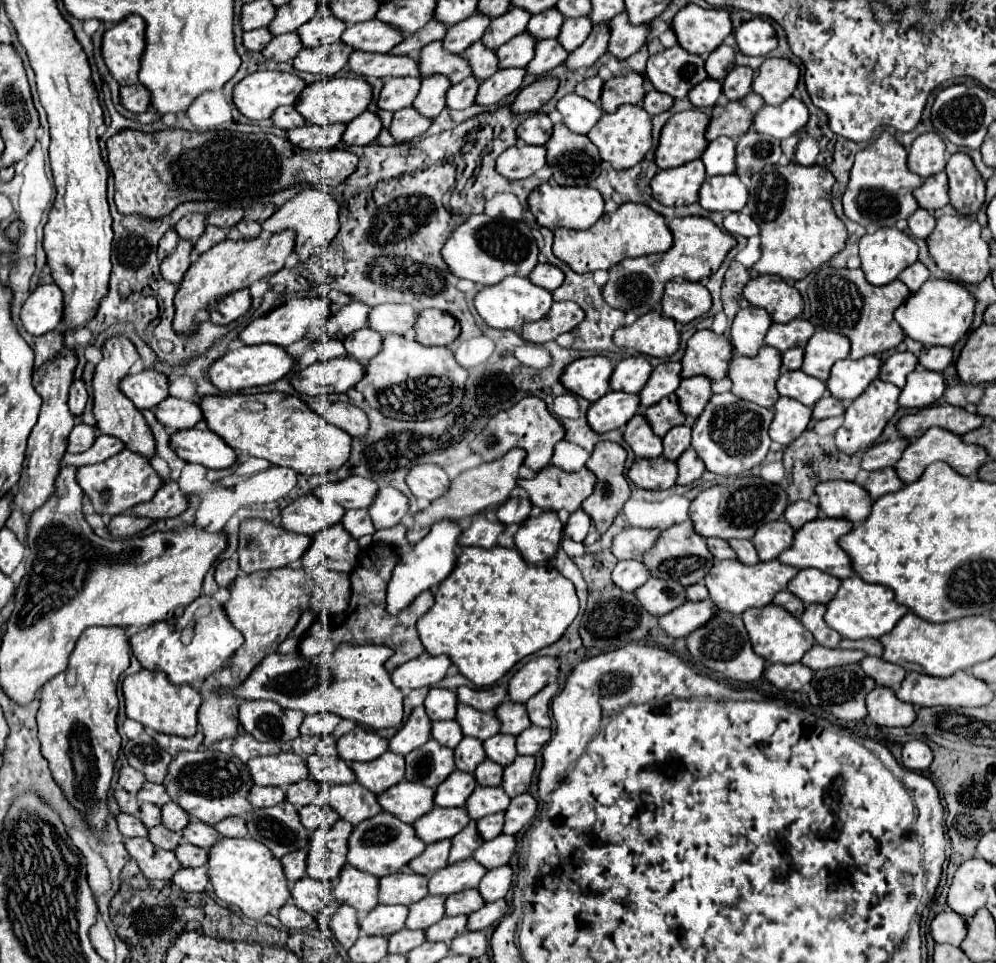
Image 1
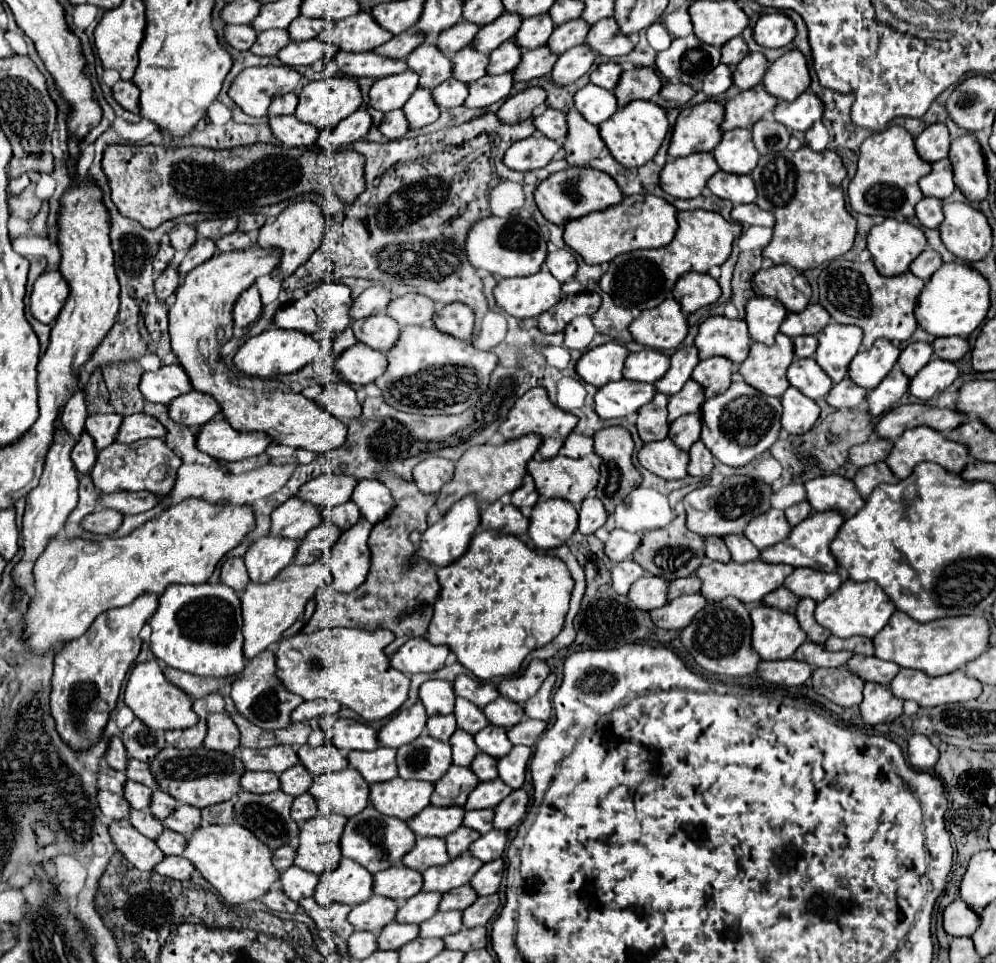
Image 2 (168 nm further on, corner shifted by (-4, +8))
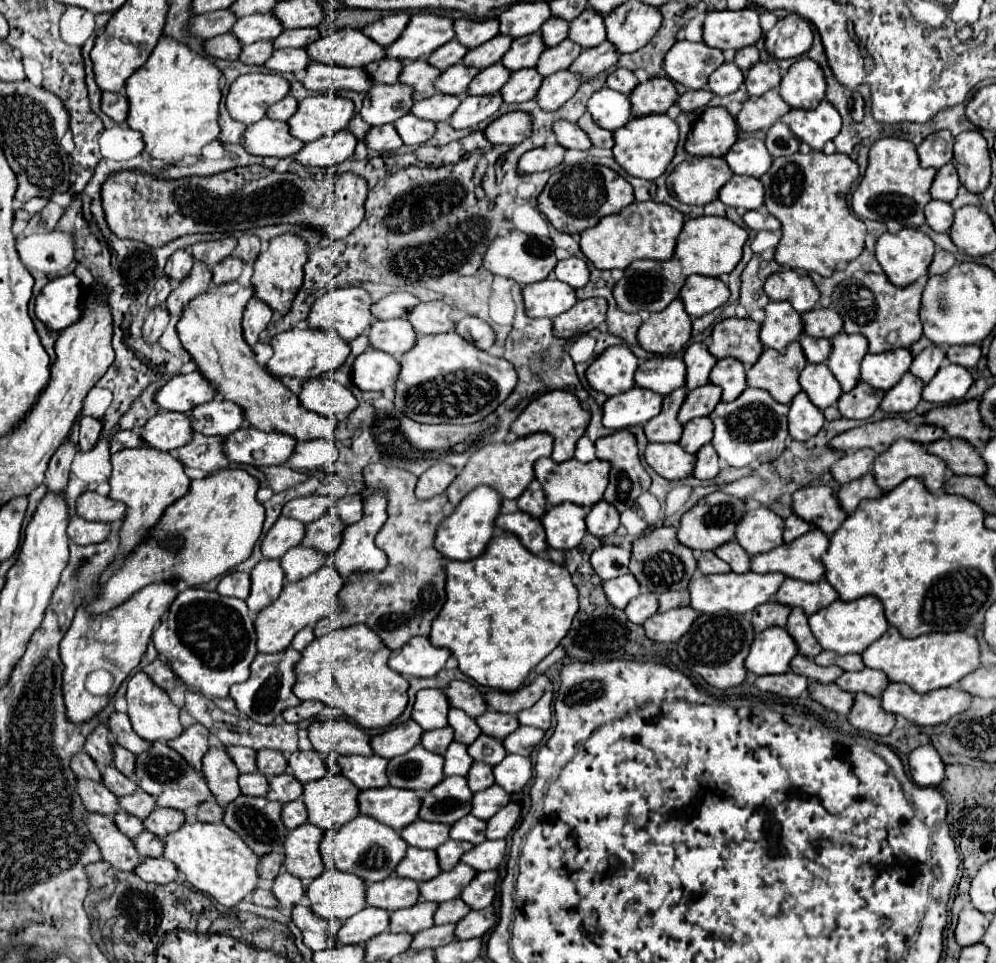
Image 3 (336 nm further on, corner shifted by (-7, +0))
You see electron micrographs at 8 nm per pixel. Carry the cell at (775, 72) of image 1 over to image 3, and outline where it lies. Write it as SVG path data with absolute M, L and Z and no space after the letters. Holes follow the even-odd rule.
M798 59L780 81L780 95L790 107L816 109L824 99L826 81L820 65L812 59Z

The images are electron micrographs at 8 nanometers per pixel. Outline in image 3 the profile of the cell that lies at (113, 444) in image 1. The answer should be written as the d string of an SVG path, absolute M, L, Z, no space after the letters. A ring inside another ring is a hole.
M164 411L154 415L144 427L142 427L142 441L148 447L160 449L160 451L172 451L190 441L192 427L190 417L186 413L174 413Z

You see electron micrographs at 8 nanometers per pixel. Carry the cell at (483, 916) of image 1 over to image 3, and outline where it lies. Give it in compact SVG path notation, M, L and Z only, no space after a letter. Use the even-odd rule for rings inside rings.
M486 907L480 911L470 911L458 925L456 925L456 939L470 939L470 937L482 937L488 929L492 929L496 923L494 907Z

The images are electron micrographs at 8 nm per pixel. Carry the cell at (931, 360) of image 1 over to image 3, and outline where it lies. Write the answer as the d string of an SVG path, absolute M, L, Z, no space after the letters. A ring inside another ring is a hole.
M954 345L946 351L946 357L950 363L962 365L966 369L976 367L978 359L980 359L980 345Z

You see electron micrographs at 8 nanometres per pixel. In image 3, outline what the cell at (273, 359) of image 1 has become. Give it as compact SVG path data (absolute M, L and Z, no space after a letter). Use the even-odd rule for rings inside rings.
M290 329L286 333L274 335L270 339L270 345L274 349L274 355L266 363L266 369L270 375L274 375L278 379L282 379L286 375L298 377L302 381L312 379L312 377L322 377L324 373L338 369L350 353L348 343L342 341L342 337L338 337L338 333L324 331L324 329L306 329L306 331Z

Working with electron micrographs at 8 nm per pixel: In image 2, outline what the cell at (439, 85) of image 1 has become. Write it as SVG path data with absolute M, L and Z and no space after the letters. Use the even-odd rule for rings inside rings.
M417 89L413 97L403 105L409 129L421 129L431 125L439 117L439 107L435 105L429 89Z

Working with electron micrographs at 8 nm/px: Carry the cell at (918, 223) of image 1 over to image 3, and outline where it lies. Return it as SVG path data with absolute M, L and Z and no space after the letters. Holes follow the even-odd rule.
M930 201L924 213L926 213L926 223L936 233L946 233L954 219L954 209L950 207L950 203L944 201Z

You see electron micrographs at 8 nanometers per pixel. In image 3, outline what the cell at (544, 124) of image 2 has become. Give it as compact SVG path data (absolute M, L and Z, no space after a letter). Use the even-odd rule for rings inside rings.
M556 121L552 125L552 131L556 135L556 141L566 149L590 149L590 139L576 123Z

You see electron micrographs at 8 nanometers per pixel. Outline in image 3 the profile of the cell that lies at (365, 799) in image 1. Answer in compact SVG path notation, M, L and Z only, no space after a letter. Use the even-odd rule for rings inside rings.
M328 773L318 781L306 783L302 801L306 803L308 821L324 831L346 825L360 813L358 795L358 787L344 775Z

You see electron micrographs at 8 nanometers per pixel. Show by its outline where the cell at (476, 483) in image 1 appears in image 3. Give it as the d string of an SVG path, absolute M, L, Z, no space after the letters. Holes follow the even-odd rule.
M534 433L530 437L522 437L516 439L514 443L494 443L494 445L486 445L482 449L478 449L466 463L466 467L458 473L458 477L450 483L450 487L446 489L448 501L452 505L458 505L462 501L462 497L466 497L472 489L476 489L478 485L488 485L494 491L498 491L498 495L502 499L518 499L518 495L526 489L526 485L534 479L534 463L540 457L550 457L552 453L552 437L546 433Z

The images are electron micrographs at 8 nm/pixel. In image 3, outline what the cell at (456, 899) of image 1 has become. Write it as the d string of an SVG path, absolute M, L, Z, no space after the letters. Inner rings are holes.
M460 897L444 901L438 905L434 913L434 923L444 925L444 923L458 923L462 917L466 917L470 911L470 905L466 905Z

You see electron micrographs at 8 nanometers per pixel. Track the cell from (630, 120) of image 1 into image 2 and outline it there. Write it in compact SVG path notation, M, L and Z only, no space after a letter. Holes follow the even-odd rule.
M631 101L629 105L619 109L611 119L601 123L599 131L601 131L601 139L605 141L611 155L623 167L633 169L633 167L645 165L647 161L651 161L655 157L663 139L669 133L669 121L667 121L667 115L665 115L663 107L659 107L651 101Z

